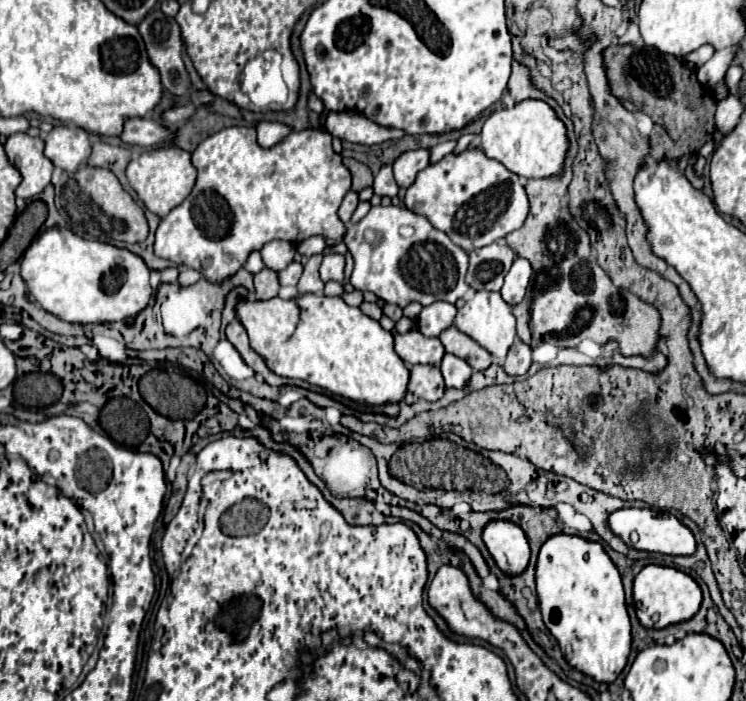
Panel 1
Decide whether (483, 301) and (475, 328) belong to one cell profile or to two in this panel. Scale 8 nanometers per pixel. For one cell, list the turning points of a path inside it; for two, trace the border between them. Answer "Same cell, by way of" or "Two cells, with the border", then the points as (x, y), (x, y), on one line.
Same cell, by way of (483, 315)

